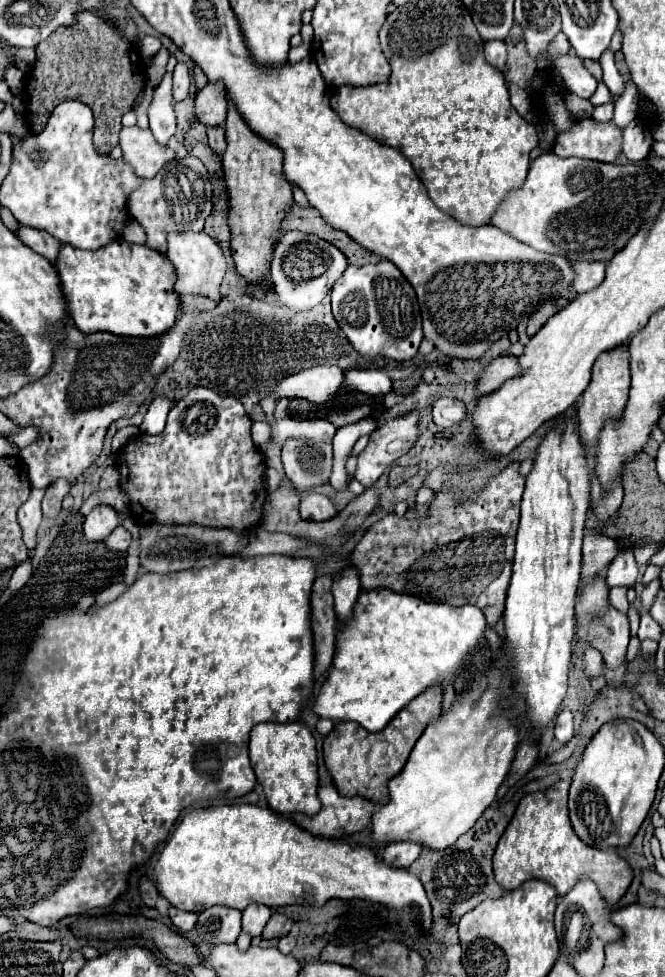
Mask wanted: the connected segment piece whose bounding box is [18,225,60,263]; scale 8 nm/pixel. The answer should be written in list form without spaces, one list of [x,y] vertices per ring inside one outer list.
[[[20,225],[20,231],[18,231],[18,237],[24,245],[28,245],[32,251],[40,253],[42,257],[46,257],[50,263],[56,263],[56,255],[60,251],[60,243],[48,235],[46,231],[36,231],[32,227],[24,227]]]

